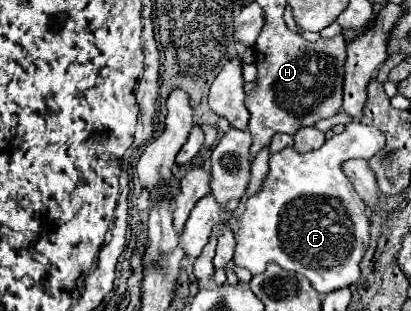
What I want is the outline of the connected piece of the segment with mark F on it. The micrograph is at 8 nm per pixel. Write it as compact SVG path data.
M352 121L346 125L346 131L330 137L320 149L310 153L298 153L288 147L270 155L270 171L260 191L246 199L246 211L240 223L240 233L236 235L236 251L234 263L246 267L248 271L264 273L268 263L278 263L286 271L302 273L312 287L326 295L330 291L350 287L360 277L360 259L368 249L368 213L364 201L352 189L352 183L342 173L342 163L348 159L370 159L384 147L384 135L360 121Z

